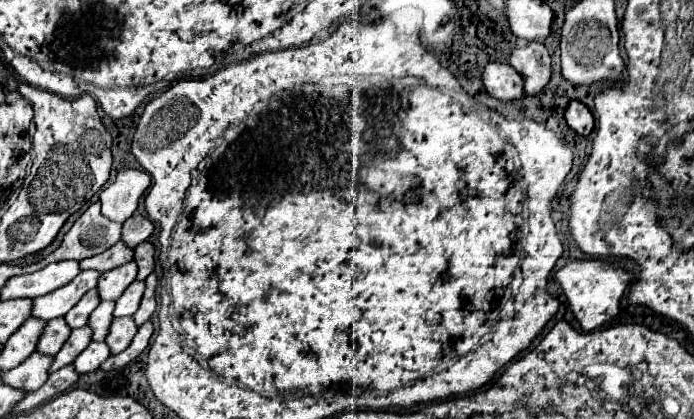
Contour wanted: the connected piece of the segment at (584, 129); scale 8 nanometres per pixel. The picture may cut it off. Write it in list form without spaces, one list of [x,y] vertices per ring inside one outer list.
[[[571,101],[567,105],[567,109],[565,109],[565,121],[579,135],[589,135],[593,131],[593,125],[595,125],[591,111],[581,101]]]

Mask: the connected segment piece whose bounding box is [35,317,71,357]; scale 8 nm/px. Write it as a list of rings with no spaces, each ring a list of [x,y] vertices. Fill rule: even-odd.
[[[63,317],[49,321],[43,329],[43,335],[39,337],[39,343],[37,343],[35,351],[41,353],[41,355],[51,355],[53,357],[65,345],[69,333],[71,333],[71,329],[67,327]]]

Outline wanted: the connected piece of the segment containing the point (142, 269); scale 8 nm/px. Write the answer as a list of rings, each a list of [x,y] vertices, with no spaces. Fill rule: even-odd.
[[[149,241],[137,245],[135,249],[135,255],[133,255],[133,261],[137,263],[139,271],[137,271],[137,279],[143,281],[151,271],[153,271],[153,265],[155,265],[155,259],[153,259],[153,245]]]

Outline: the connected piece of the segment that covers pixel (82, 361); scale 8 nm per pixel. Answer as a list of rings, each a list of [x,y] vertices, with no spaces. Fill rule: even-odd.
[[[89,343],[85,351],[81,351],[81,355],[75,359],[73,367],[77,373],[91,373],[95,369],[99,369],[99,365],[109,357],[109,347],[105,343]]]

